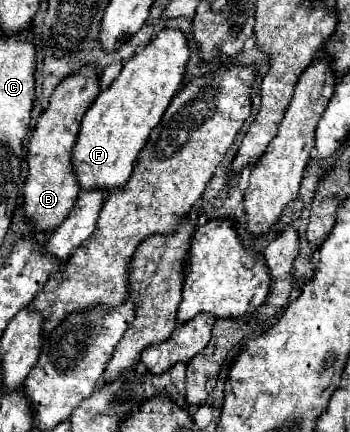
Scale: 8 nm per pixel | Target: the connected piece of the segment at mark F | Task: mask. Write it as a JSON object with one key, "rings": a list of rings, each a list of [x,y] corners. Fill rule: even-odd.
{"rings":[[[166,27],[124,63],[108,89],[100,91],[82,119],[78,143],[72,153],[74,173],[84,191],[92,187],[108,191],[124,187],[150,131],[160,123],[166,107],[180,89],[188,59],[190,47],[186,35],[180,29]]]}

